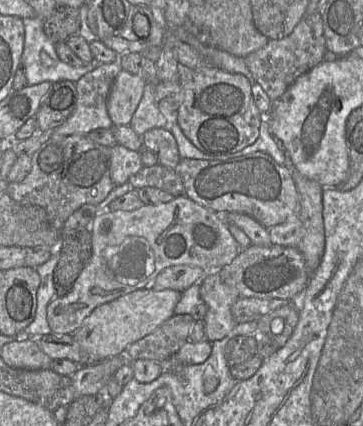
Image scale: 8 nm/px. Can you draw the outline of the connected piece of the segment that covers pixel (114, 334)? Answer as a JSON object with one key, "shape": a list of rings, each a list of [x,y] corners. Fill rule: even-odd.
{"shape":[[[147,287],[123,295],[96,307],[72,336],[91,363],[125,355],[130,344],[152,333],[174,315],[181,293],[173,289],[155,290]]]}

